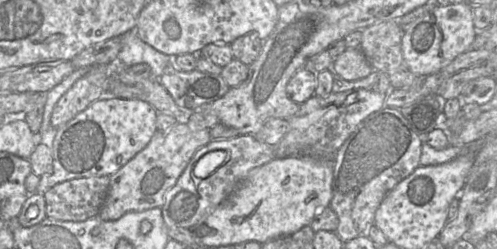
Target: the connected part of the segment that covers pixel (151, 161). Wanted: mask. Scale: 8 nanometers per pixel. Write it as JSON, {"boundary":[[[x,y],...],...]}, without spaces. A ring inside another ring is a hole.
{"boundary":[[[178,122],[167,131],[157,130],[143,150],[110,176],[109,190],[99,217],[104,221],[115,221],[130,211],[161,208],[166,192],[176,184],[195,152],[211,140],[209,129],[193,129],[187,123]]]}

